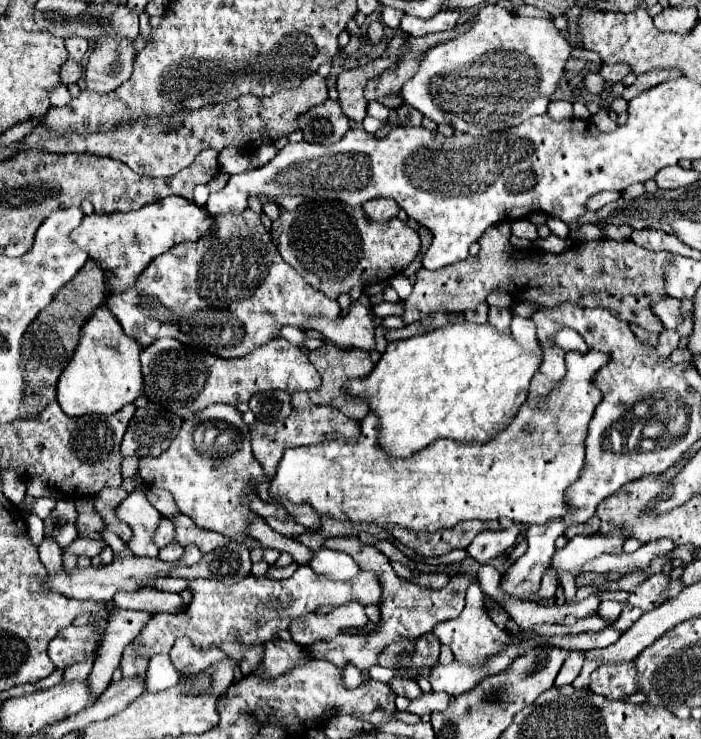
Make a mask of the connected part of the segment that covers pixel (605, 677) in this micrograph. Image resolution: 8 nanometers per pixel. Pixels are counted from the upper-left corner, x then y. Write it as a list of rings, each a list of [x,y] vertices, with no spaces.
[[[634,661],[608,663],[590,675],[590,691],[606,699],[624,699],[638,691],[638,675]]]

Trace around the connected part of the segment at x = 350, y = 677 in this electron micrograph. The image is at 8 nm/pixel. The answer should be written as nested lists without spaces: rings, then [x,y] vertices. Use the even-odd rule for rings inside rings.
[[[356,667],[344,669],[344,687],[360,687],[360,683],[364,685],[366,681],[368,681],[368,677],[364,677],[360,669],[356,669]]]

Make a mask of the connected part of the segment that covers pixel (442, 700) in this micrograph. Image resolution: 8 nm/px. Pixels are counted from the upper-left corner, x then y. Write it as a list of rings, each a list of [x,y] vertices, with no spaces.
[[[422,693],[420,697],[412,700],[406,711],[412,715],[444,711],[444,707],[448,707],[448,701],[450,701],[450,695],[444,695],[444,693]]]

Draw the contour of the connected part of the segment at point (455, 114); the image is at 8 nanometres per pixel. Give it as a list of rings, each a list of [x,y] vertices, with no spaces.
[[[486,5],[478,11],[476,27],[472,27],[472,31],[466,31],[464,35],[458,35],[428,51],[418,73],[404,83],[400,93],[408,105],[436,123],[448,123],[462,133],[492,133],[520,125],[532,115],[546,113],[570,51],[572,47],[552,21],[516,17],[500,5]]]

